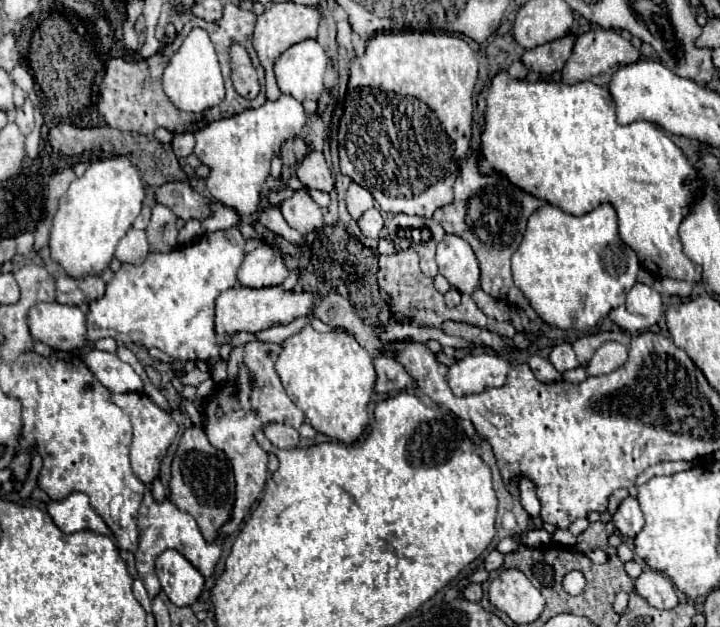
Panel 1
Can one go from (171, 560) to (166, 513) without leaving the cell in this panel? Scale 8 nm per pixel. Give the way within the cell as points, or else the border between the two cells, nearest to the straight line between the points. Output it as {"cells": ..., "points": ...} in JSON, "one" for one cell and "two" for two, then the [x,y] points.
{"cells":"two","points":[[160,586],[160,581],[155,571],[155,561],[156,556],[159,556],[164,550],[176,549],[193,567],[197,568],[197,571]]}

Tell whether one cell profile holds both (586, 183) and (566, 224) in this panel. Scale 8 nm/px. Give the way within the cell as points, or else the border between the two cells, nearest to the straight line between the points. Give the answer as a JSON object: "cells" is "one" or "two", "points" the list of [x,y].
{"cells":"two","points":[[544,202],[559,207],[559,209],[569,213],[569,215],[576,216],[585,215],[585,213],[593,211],[601,203],[611,203],[617,212]]}

